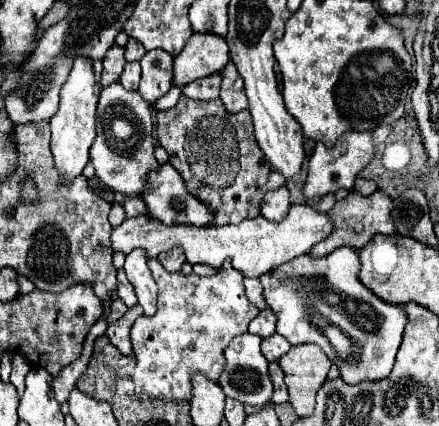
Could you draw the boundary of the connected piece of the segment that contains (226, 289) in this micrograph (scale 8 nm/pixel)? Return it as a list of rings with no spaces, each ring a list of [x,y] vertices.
[[[157,257],[149,259],[149,269],[159,289],[159,305],[153,317],[141,315],[131,327],[131,343],[137,357],[133,371],[135,391],[139,397],[189,399],[191,375],[203,373],[217,381],[225,365],[225,343],[245,333],[249,321],[259,315],[259,309],[247,301],[243,275],[229,261],[223,263],[217,275],[209,277],[169,273]]]

